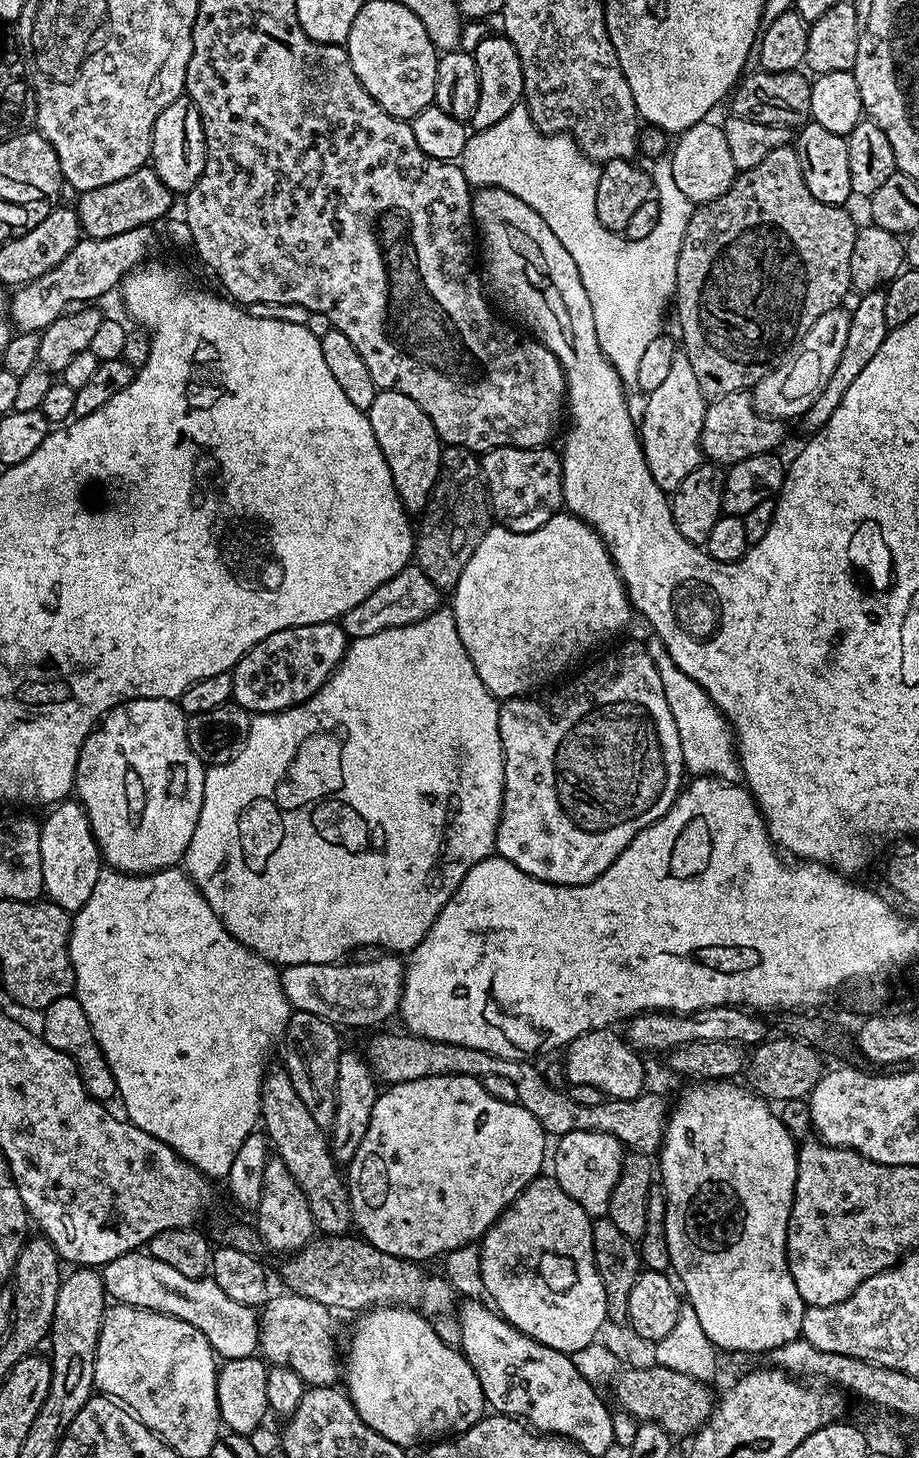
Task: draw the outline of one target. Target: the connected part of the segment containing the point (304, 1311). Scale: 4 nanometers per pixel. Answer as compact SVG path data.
M273 1295L259 1313L259 1355L269 1365L294 1370L294 1374L298 1374L298 1378L302 1378L305 1385L314 1388L333 1387L342 1376L338 1352L336 1356L336 1324L332 1321L333 1309L305 1296L283 1295Z

